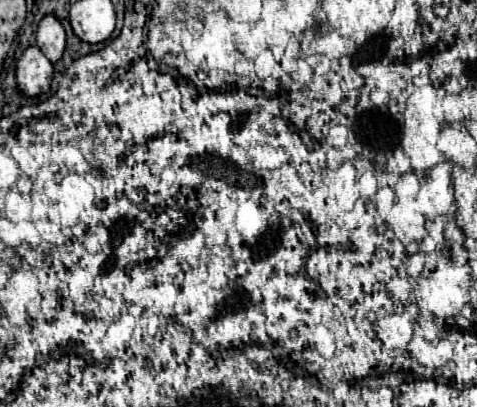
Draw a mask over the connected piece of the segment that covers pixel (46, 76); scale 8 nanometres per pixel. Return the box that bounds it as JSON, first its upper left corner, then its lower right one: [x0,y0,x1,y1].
[16,46,54,98]

